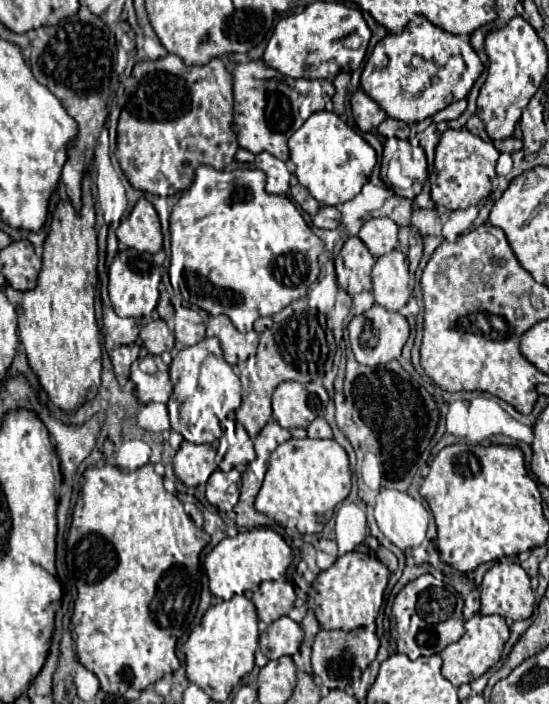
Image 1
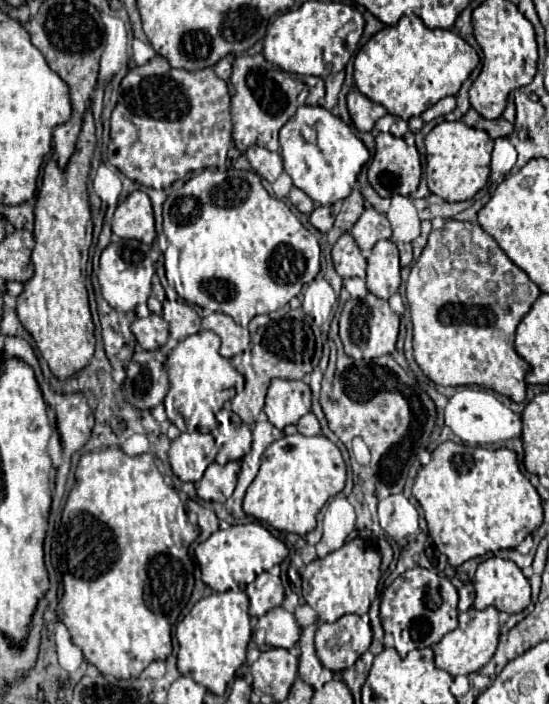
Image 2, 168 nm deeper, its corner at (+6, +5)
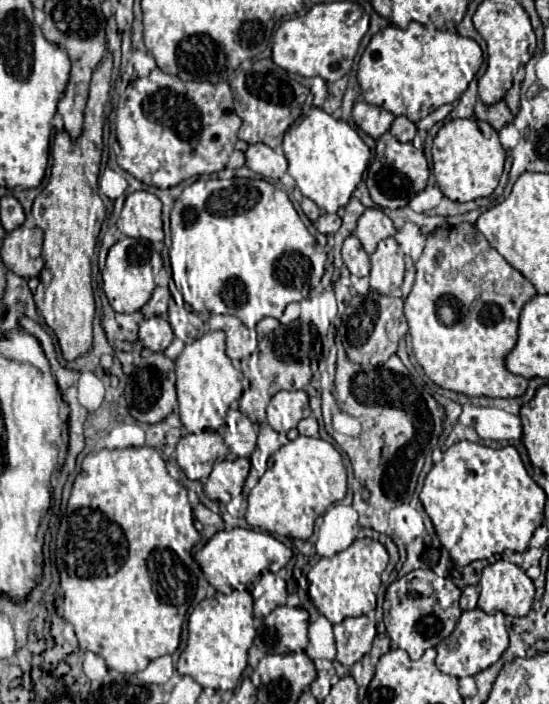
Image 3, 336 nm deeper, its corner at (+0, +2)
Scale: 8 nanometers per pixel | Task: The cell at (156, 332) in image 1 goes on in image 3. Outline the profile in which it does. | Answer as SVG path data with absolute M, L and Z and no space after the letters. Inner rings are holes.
M154 316L140 324L140 342L144 348L150 348L152 352L164 352L172 344L172 340L174 332L164 318Z

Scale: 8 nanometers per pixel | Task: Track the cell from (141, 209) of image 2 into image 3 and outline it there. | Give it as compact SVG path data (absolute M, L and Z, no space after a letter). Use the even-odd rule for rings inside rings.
M144 190L126 196L118 228L132 238L146 238L150 242L164 240L162 232L162 202Z

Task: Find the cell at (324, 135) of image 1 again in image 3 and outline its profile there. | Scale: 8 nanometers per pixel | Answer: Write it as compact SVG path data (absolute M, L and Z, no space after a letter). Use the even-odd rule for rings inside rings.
M310 108L306 118L294 122L284 134L282 148L288 160L288 174L296 180L298 190L326 212L336 212L348 204L372 158L357 130L322 108Z

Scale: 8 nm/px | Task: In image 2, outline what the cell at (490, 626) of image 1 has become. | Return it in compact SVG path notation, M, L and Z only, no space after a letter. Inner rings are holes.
M470 607L468 611L460 613L460 625L454 631L446 633L446 637L442 637L442 641L436 645L436 649L434 649L436 667L448 671L452 677L470 675L470 673L478 671L492 659L492 655L498 647L498 635L500 635L498 611L494 607L488 607L484 611Z

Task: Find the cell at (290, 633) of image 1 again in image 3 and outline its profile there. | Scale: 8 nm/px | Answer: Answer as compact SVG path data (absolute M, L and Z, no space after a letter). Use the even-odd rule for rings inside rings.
M276 608L264 618L264 628L278 646L290 652L304 652L308 646L308 612L304 608Z

